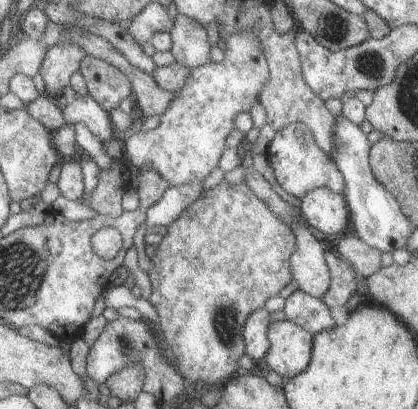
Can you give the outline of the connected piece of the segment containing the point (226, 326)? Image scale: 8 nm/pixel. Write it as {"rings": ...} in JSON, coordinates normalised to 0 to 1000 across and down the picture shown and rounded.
{"rings":[[[531,443],[514,460],[495,465],[478,474],[476,484],[455,499],[438,518],[433,528],[423,531],[404,553],[400,553],[402,567],[392,575],[385,594],[373,601],[376,611],[371,626],[364,633],[366,655],[354,665],[364,694],[364,719],[356,724],[356,738],[371,751],[378,768],[378,802],[388,814],[388,826],[400,846],[411,856],[416,875],[421,878],[421,905],[426,912],[457,939],[471,939],[471,934],[486,934],[488,949],[517,946],[531,949],[531,939],[538,939],[538,929],[553,929],[557,924],[557,910],[572,897],[572,875],[589,863],[589,846],[584,839],[581,804],[589,778],[615,756],[629,756],[634,738],[653,724],[665,724],[691,694],[701,687],[699,665],[694,658],[694,631],[711,611],[708,582],[699,557],[675,540],[667,531],[660,531],[644,506],[627,489],[617,487],[605,469],[596,462],[591,447],[577,447],[572,452],[555,452],[541,443]]]}

